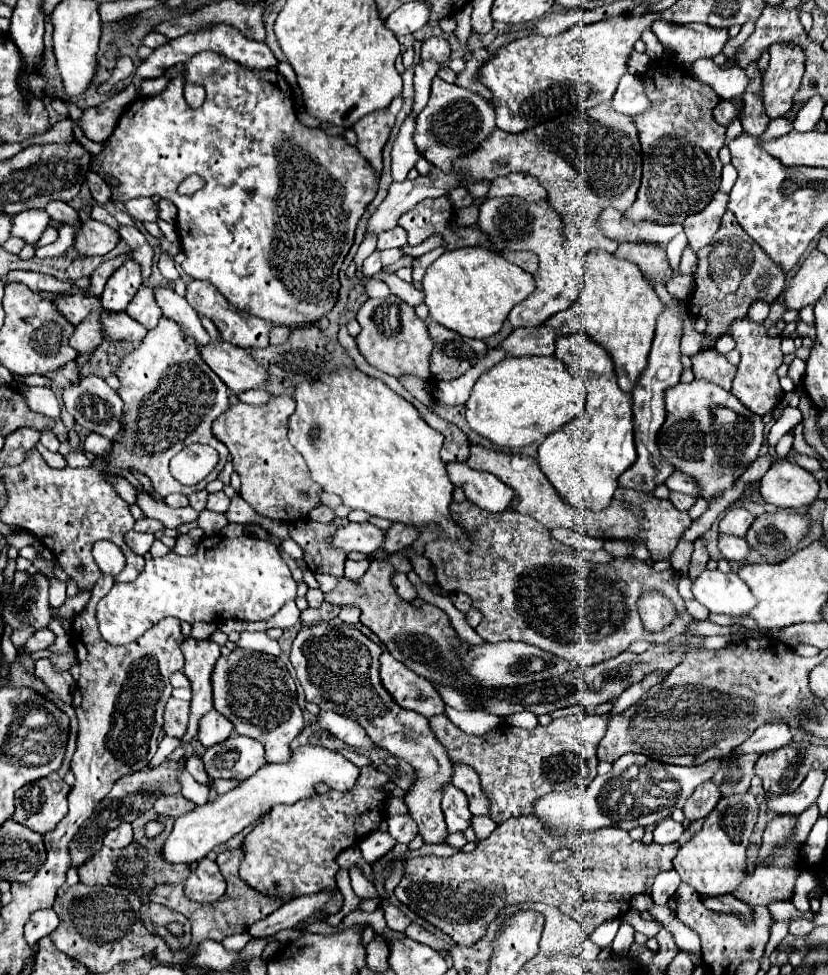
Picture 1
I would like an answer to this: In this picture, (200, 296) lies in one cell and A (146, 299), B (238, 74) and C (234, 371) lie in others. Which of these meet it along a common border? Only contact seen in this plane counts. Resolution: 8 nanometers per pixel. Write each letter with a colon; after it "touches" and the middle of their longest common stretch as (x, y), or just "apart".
A: apart
B: touches (230, 302)
C: touches (235, 344)

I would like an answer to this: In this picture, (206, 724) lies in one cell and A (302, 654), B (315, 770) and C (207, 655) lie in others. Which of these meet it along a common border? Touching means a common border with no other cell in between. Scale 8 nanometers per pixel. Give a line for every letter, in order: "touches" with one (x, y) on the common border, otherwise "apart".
A: apart
B: apart
C: touches (200, 719)

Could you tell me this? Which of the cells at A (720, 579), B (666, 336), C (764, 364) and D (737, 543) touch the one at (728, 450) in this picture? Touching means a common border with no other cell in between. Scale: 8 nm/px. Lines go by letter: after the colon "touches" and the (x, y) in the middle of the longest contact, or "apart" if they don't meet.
A: apart
B: touches (659, 451)
C: touches (744, 404)
D: apart

